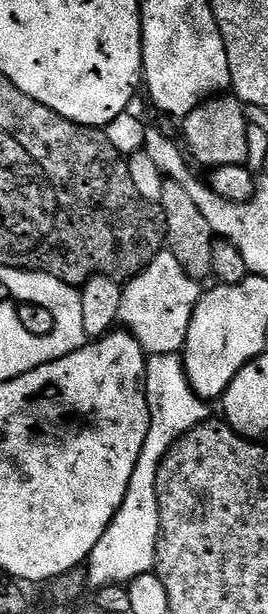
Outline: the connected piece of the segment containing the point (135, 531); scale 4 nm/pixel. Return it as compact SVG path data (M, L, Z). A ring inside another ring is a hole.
M173 352L148 359L147 401L151 415L149 434L145 438L141 458L137 458L137 466L133 470L135 482L141 481L143 472L147 472L147 492L138 492L134 487L126 491L125 498L114 516L113 524L107 527L101 542L97 542L97 546L88 556L86 569L88 585L95 590L109 584L129 582L136 576L154 569L160 522L159 503L155 500L157 496L155 471L161 466L167 451L185 433L208 419L208 401L202 400L191 389L187 371L183 369L182 359Z

